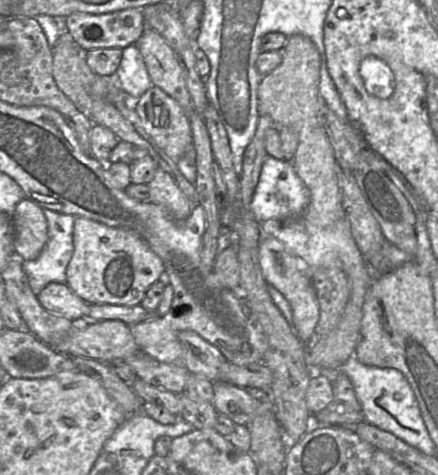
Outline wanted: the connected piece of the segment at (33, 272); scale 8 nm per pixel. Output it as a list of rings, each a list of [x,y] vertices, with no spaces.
[[[43,209],[48,223],[48,241],[38,258],[22,261],[29,285],[37,297],[49,283],[66,283],[66,270],[73,255],[75,217]]]

